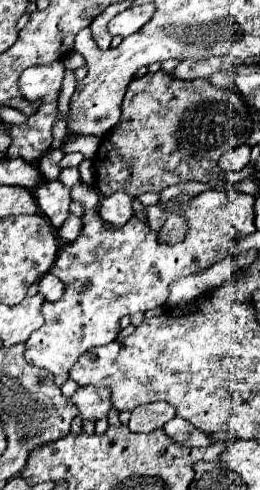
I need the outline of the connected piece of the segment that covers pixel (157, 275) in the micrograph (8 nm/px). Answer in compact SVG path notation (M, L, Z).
M77 183L71 189L71 197L83 205L85 225L79 239L65 245L59 251L55 265L49 269L49 273L65 283L65 293L55 303L43 303L41 313L45 325L25 343L25 359L53 373L55 385L63 385L69 379L73 363L83 353L97 345L107 345L117 337L121 331L121 317L163 305L169 295L169 283L225 259L231 241L231 223L225 215L229 199L227 193L219 189L203 191L189 201L183 209L183 215L189 221L189 231L187 237L175 245L161 245L157 233L139 217L131 217L123 227L105 225L98 215L97 191L83 183Z

